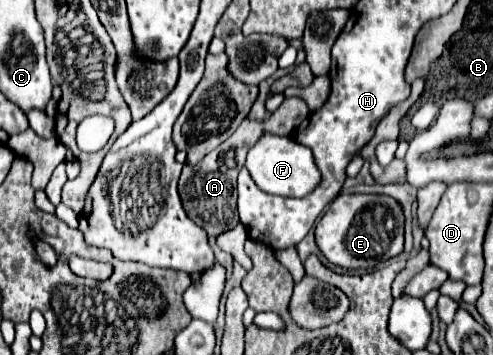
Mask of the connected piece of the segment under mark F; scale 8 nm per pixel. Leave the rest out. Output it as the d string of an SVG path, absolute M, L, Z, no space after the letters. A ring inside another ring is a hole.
M265 134L247 154L247 170L251 172L255 184L269 194L277 194L277 196L307 196L307 192L311 192L319 180L319 168L315 166L313 154L307 146L295 142L289 136L271 136Z

